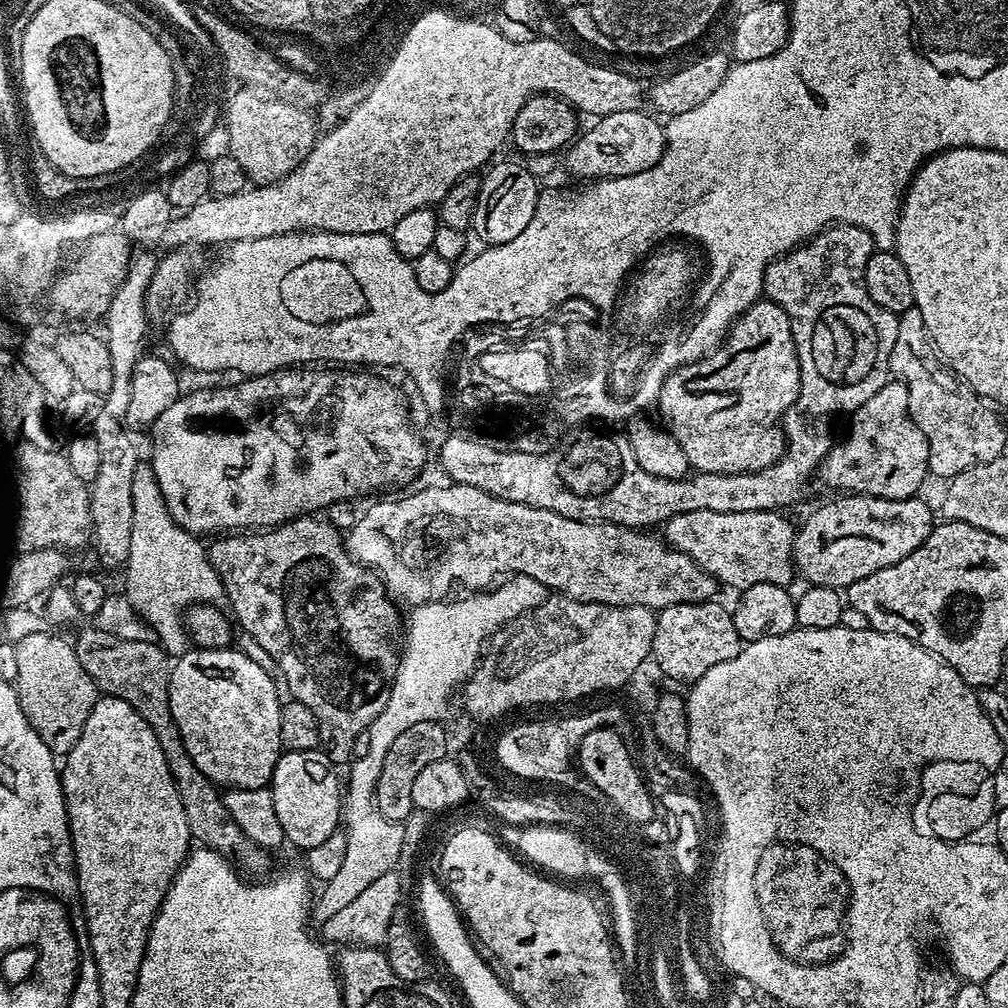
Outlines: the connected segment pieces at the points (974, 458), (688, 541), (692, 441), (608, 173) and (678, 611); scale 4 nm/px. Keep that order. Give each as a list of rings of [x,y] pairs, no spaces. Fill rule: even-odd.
[[[947,367],[936,374],[936,380],[923,384],[914,400],[908,400],[912,420],[923,432],[928,444],[929,473],[949,480],[970,466],[993,461],[1005,453],[1006,432],[997,416],[968,384],[961,382]]]
[[[694,510],[683,512],[663,521],[662,536],[671,547],[691,556],[692,561],[702,570],[706,570],[721,585],[729,584],[735,590],[743,590],[751,584],[791,585],[794,577],[792,544],[794,541],[794,524],[779,511],[774,512],[731,512],[718,514],[718,510]]]
[[[761,298],[755,304],[751,304],[742,316],[737,317],[724,343],[715,352],[692,364],[684,364],[666,376],[658,401],[661,416],[659,419],[663,427],[667,428],[668,433],[678,442],[678,446],[686,450],[688,463],[696,472],[742,474],[743,472],[757,472],[764,468],[760,465],[758,414],[776,408],[776,372],[786,372],[784,376],[794,376],[794,372],[800,372],[796,343],[792,337],[792,320],[784,313],[782,306],[778,306],[767,298]],[[718,376],[728,376],[728,394],[722,394],[722,392],[718,394]],[[736,390],[740,396],[744,396],[744,402],[742,398],[734,400]],[[718,396],[724,396],[720,404],[726,404],[724,408],[730,414],[730,418],[726,420],[734,424],[734,430],[730,434],[722,430],[720,426],[722,418],[720,420],[716,418]]]
[[[614,114],[597,119],[597,124],[585,127],[582,138],[570,146],[566,146],[563,152],[559,153],[560,172],[565,181],[574,184],[597,184],[607,180],[621,180],[622,178],[634,178],[646,170],[650,170],[660,161],[664,154],[665,141],[663,123],[655,120],[657,117],[652,114]]]
[[[705,602],[703,604],[672,604],[669,608],[662,608],[656,612],[656,629],[654,630],[654,642],[651,655],[656,656],[656,664],[672,680],[688,680],[694,682],[718,666],[718,662],[730,662],[740,653],[742,641],[738,630],[734,630],[734,618],[731,611],[717,602]]]

